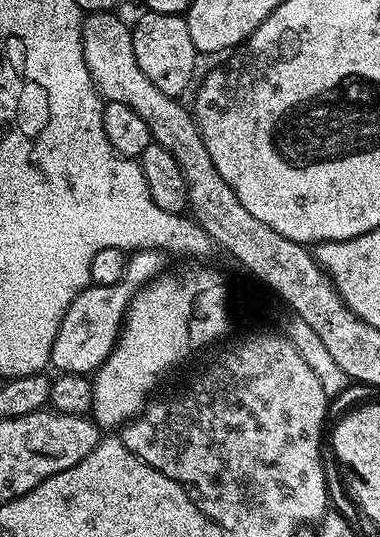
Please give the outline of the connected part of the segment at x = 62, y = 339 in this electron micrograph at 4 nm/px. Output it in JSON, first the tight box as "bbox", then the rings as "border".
{"bbox":[50,249,166,376],"border":[[[160,249],[133,251],[128,255],[126,273],[122,281],[118,281],[118,285],[105,287],[89,285],[82,293],[78,293],[78,297],[74,297],[54,337],[50,363],[53,368],[57,367],[55,369],[57,372],[65,375],[91,376],[103,365],[106,357],[110,357],[110,353],[116,347],[120,328],[124,325],[124,315],[137,291],[144,284],[152,282],[157,275],[165,274],[164,258],[166,258],[165,252]]]}

